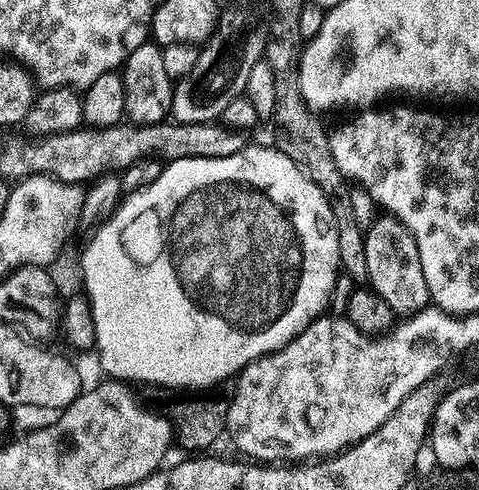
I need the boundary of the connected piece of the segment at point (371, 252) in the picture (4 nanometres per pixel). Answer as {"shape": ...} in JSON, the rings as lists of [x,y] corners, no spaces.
{"shape":[[[393,215],[377,216],[364,233],[366,251],[367,284],[386,303],[390,303],[393,314],[411,315],[430,305],[426,275],[422,273],[422,259],[418,257],[418,243],[412,232]]]}

